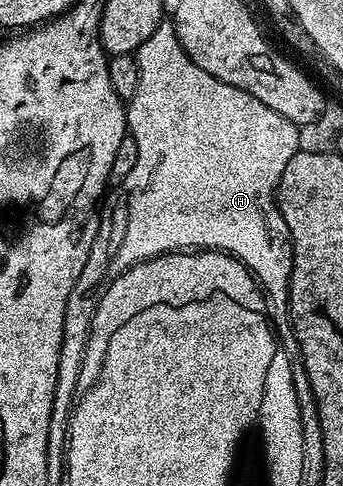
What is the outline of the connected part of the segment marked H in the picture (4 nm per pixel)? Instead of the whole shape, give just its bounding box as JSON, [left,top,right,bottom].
[49,25,302,447]

